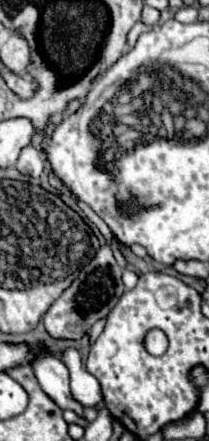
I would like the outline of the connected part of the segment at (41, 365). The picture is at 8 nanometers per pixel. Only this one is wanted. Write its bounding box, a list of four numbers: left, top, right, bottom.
[31,353,97,423]

